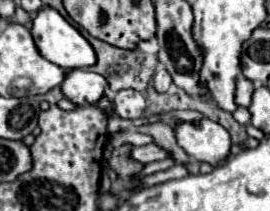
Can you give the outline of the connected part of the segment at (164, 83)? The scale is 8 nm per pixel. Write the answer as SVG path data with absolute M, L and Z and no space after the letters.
M159 67L157 73L155 73L155 77L153 77L153 87L155 87L155 91L157 91L157 93L165 93L165 91L169 89L169 85L171 85L171 75L169 75L163 67Z

